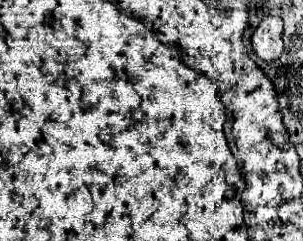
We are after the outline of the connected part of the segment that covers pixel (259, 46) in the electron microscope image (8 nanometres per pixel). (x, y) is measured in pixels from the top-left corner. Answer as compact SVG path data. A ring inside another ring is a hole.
M264 17L252 35L252 47L264 61L274 61L282 53L282 19Z

